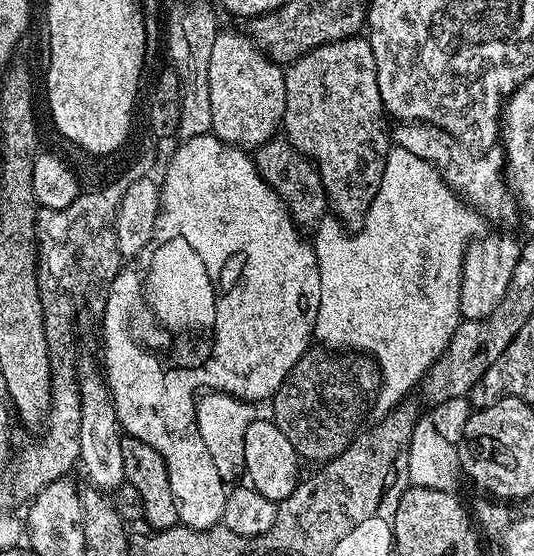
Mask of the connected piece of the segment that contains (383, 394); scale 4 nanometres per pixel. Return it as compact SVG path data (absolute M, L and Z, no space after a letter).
M395 145L387 152L385 173L381 177L381 185L375 196L371 198L371 204L361 226L350 231L338 218L328 217L322 219L314 228L313 246L317 257L317 269L321 273L321 305L317 309L314 338L320 339L323 342L320 344L332 352L362 353L373 360L379 373L377 394L374 396L374 399L376 398L375 407L379 413L394 411L400 403L404 402L410 396L407 394L414 387L416 390L422 384L423 378L427 376L427 370L435 364L437 357L441 357L441 353L445 353L445 349L449 345L449 337L453 337L457 325L461 322L459 302L461 301L465 253L469 244L484 234L483 223L485 223L484 216L480 215L459 192L452 189L443 180L441 173L437 173L437 169L433 169L433 165L429 165L429 161L421 161L421 157Z

